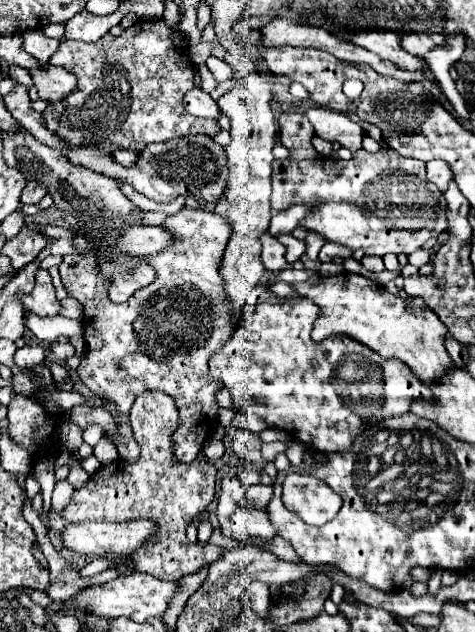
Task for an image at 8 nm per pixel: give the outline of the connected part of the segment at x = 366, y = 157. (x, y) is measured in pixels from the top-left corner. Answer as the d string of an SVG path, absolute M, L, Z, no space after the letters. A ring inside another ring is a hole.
M282 114L278 118L278 140L290 150L286 160L274 160L272 174L272 208L286 210L294 204L306 204L308 212L300 220L300 226L320 234L326 242L346 246L350 250L364 250L366 256L384 256L386 252L414 252L422 246L416 232L410 230L386 230L382 216L372 214L370 194L376 186L386 186L386 180L394 176L426 176L424 162L402 158L388 150L386 154L370 154L360 150L350 160L336 160L330 156L318 156L312 146L312 124L306 114Z

